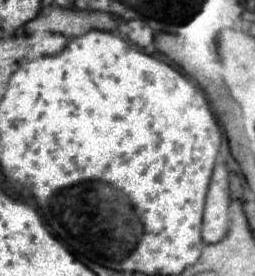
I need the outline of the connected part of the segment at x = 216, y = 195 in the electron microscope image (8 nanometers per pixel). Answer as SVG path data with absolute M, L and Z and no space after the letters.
M219 163L213 171L207 203L205 203L205 215L203 215L203 229L201 237L205 243L217 243L227 233L227 221L229 221L229 175L225 163Z

